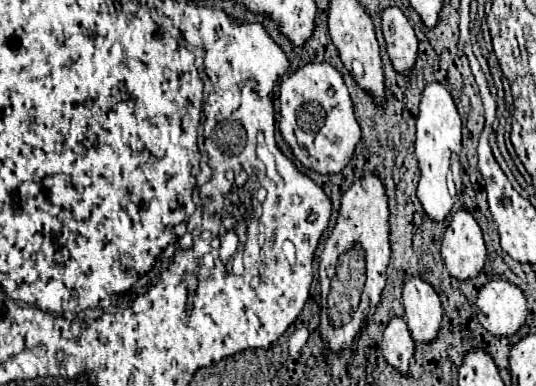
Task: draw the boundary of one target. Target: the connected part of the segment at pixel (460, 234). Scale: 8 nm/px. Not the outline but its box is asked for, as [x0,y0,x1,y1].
[441,208,487,280]

